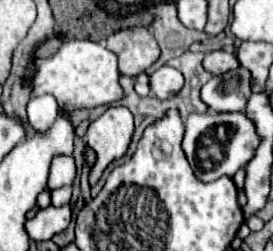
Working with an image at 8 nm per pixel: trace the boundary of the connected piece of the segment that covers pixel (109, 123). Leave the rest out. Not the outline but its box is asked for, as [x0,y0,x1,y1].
[86,106,134,186]

